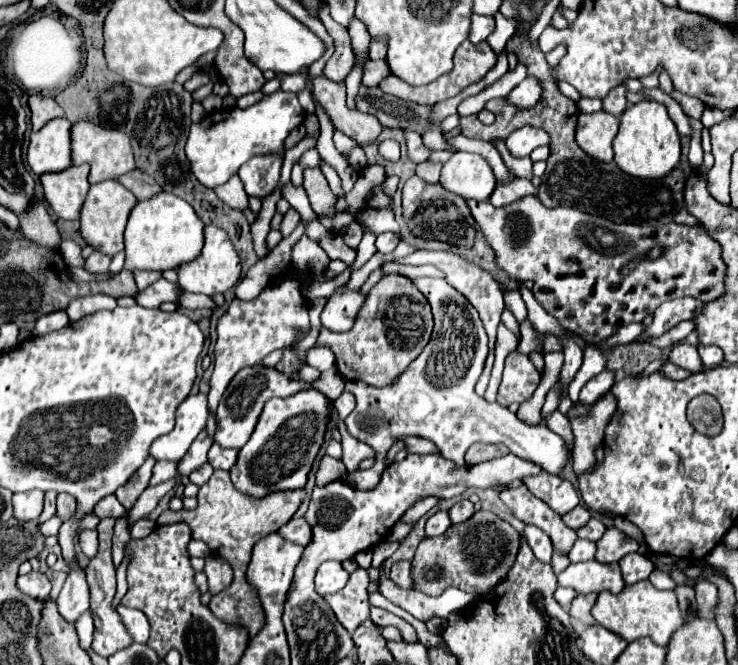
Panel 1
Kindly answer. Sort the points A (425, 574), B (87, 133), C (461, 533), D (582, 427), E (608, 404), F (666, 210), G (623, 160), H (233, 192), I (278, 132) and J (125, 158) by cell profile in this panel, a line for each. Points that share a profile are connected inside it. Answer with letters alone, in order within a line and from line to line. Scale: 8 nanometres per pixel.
A C
B J
D E
F
G
H
I

